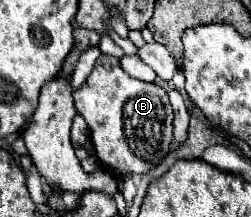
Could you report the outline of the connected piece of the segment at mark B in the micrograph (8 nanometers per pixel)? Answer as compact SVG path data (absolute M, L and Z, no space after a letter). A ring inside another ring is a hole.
M101 54L85 84L73 94L77 114L85 118L95 154L103 168L119 176L145 174L167 154L173 140L173 110L167 92L157 84L131 78L119 66L119 58Z

